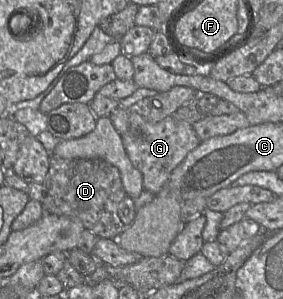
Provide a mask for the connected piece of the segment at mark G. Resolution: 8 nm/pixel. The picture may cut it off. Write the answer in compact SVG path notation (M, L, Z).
M136 108L131 110L129 128L122 135L122 143L129 159L134 167L142 173L144 190L154 195L160 193L167 186L172 171L200 142L193 125L187 121L168 116L159 122L150 122Z

